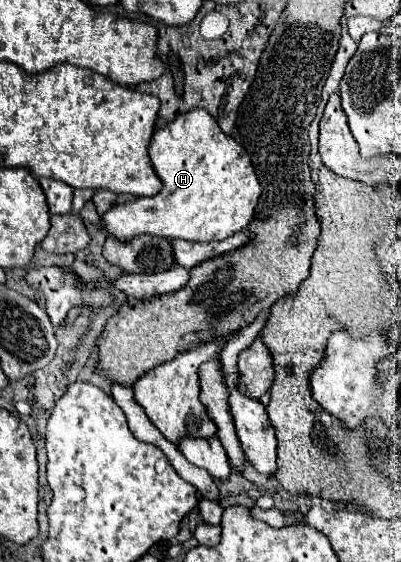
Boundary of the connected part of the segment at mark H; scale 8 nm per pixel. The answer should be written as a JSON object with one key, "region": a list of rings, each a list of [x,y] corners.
{"region":[[[190,110],[156,130],[148,152],[162,190],[156,196],[138,198],[108,210],[102,216],[102,232],[122,242],[142,234],[186,242],[214,242],[248,226],[262,194],[260,182],[248,152],[222,132],[206,110]]]}

